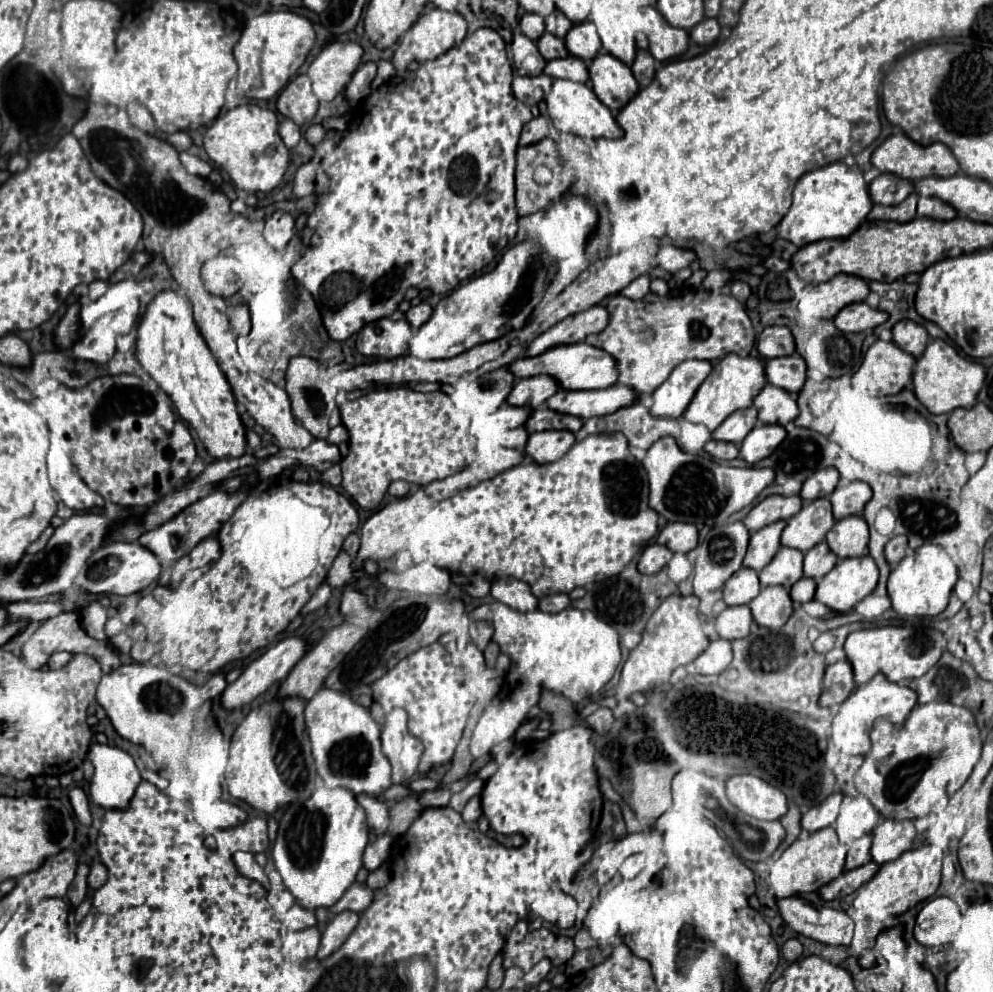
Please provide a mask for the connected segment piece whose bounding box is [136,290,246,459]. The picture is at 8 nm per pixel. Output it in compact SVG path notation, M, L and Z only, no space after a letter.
M164 290L150 302L138 326L136 358L152 380L172 398L178 414L196 430L210 456L236 458L245 453L246 428L238 416L234 394L200 336L192 318L192 306L186 298L172 290Z

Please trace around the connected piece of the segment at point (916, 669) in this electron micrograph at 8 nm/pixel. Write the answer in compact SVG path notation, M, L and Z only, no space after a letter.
M886 626L852 632L846 638L844 652L854 670L856 684L872 680L876 674L884 674L890 682L904 682L926 674L942 656L946 648L946 638L934 628L906 628L906 626Z

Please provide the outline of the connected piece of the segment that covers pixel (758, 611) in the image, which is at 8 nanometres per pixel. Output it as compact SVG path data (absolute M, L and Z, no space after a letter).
M766 586L760 594L748 604L752 610L752 618L758 626L778 630L786 624L792 614L792 600L786 588L782 586Z

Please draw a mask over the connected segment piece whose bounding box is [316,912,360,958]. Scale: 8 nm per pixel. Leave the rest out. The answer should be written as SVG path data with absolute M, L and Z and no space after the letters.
M340 912L336 914L330 924L326 924L324 932L322 932L322 942L320 942L320 950L316 958L326 958L330 956L334 950L338 950L344 940L352 934L352 930L358 924L358 914L356 912Z

